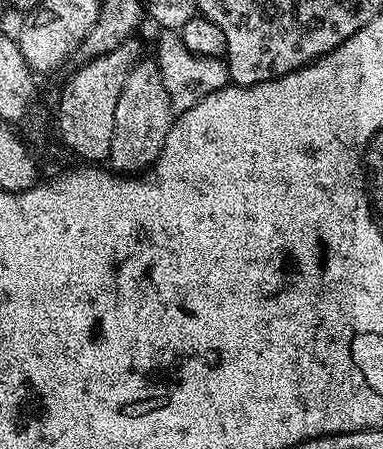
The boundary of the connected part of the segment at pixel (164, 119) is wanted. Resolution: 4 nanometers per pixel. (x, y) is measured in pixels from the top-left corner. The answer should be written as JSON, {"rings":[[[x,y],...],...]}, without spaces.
{"rings":[[[140,60],[129,72],[121,96],[117,96],[117,112],[113,112],[113,144],[109,166],[123,176],[135,176],[146,171],[157,160],[165,136],[173,121],[169,92],[161,80],[159,64],[154,60]]]}

